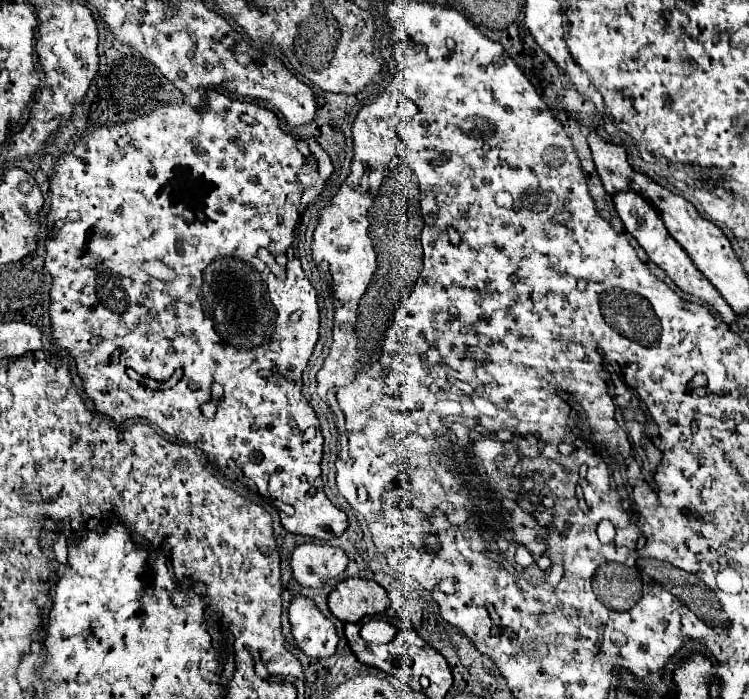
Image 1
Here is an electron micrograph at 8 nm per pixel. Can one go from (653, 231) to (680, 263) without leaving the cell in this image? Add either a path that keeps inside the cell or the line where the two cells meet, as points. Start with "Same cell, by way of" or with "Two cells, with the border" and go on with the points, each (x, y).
Same cell, by way of (666, 251)

